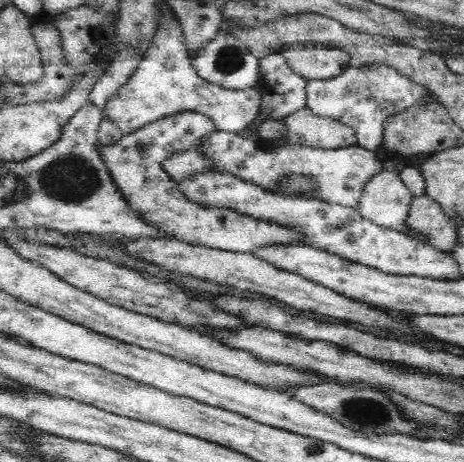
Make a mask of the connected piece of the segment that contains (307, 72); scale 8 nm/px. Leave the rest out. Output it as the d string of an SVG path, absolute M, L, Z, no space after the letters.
M297 41L282 53L290 68L308 81L340 76L351 66L351 53L316 42Z

